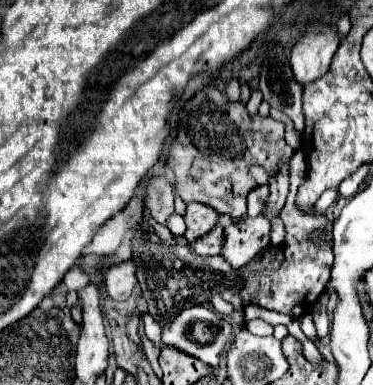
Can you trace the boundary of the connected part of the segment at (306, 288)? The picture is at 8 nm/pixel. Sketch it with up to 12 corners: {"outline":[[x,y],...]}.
{"outline":[[301,149],[290,159],[284,243],[240,274],[242,305],[300,319],[330,281],[328,219],[300,211],[308,173]]}

